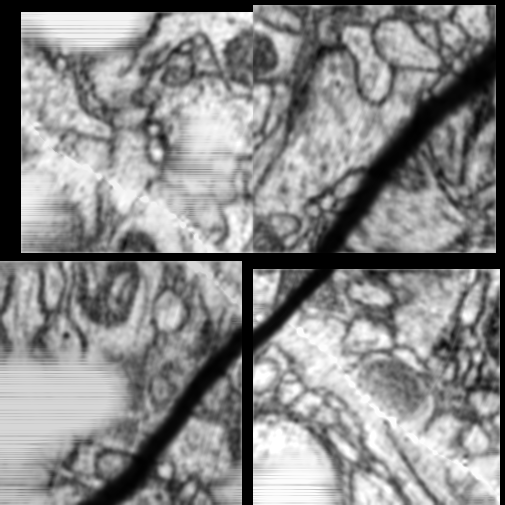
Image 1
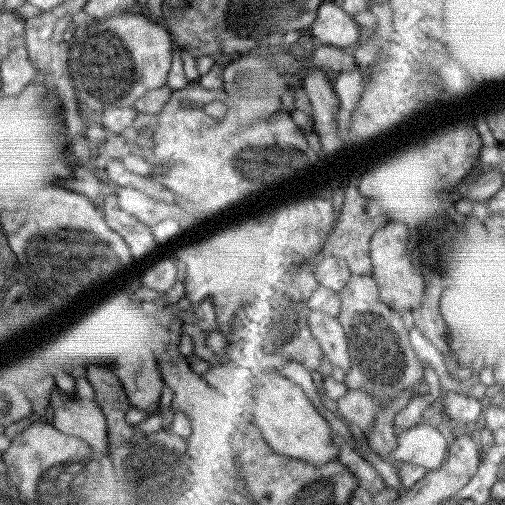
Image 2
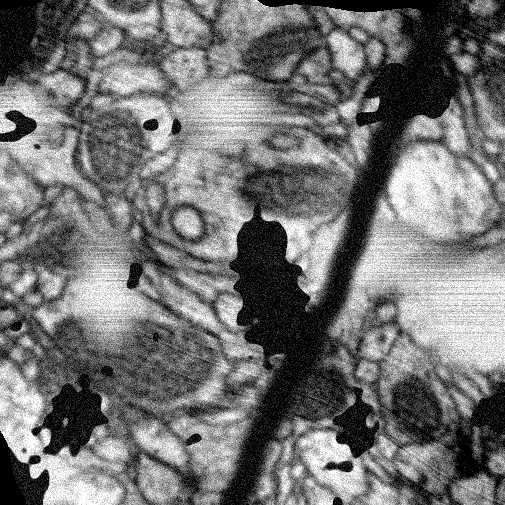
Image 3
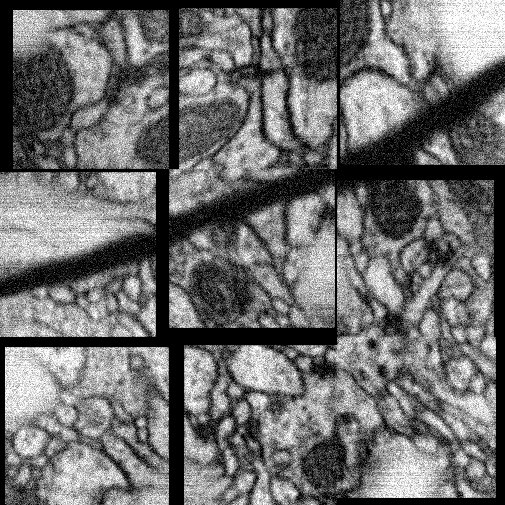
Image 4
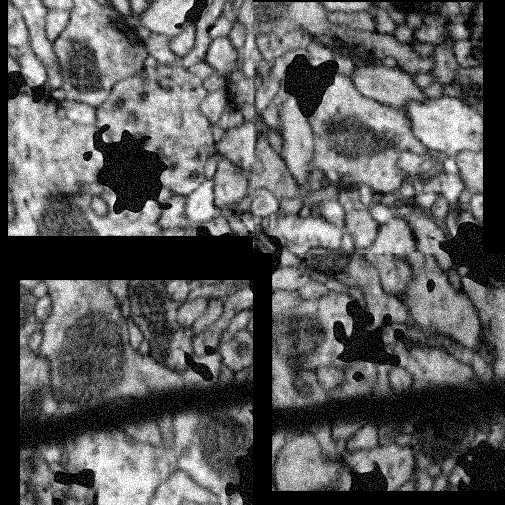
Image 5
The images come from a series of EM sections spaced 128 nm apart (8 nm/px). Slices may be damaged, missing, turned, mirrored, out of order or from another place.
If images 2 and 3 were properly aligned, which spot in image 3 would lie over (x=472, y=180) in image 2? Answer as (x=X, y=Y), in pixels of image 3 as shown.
(x=501, y=242)

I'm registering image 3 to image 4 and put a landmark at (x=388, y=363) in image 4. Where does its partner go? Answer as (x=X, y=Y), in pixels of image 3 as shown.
(x=458, y=480)

